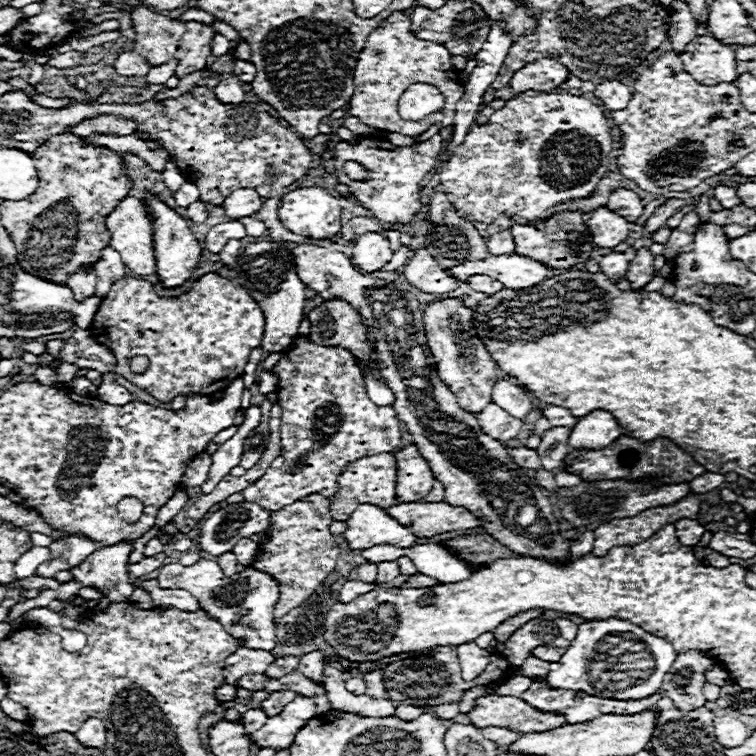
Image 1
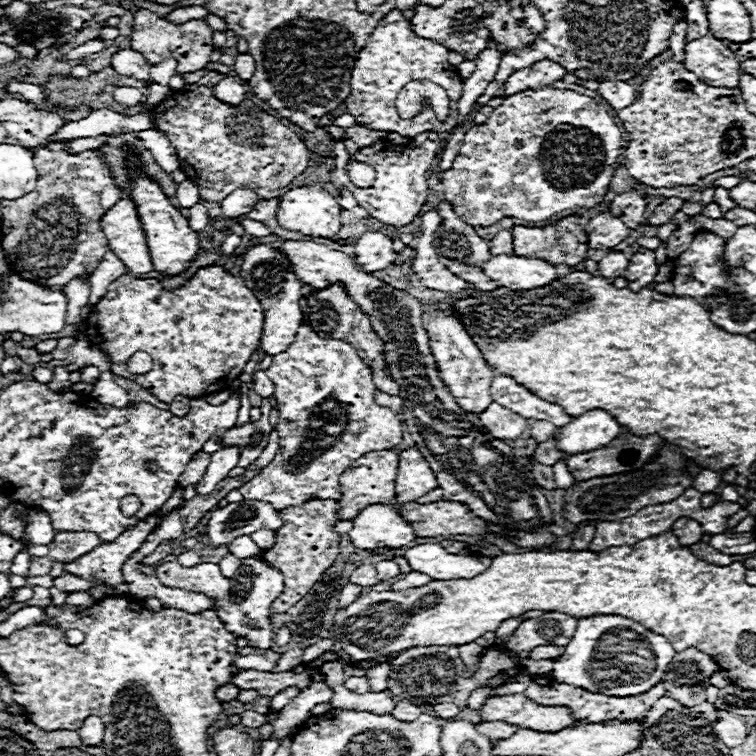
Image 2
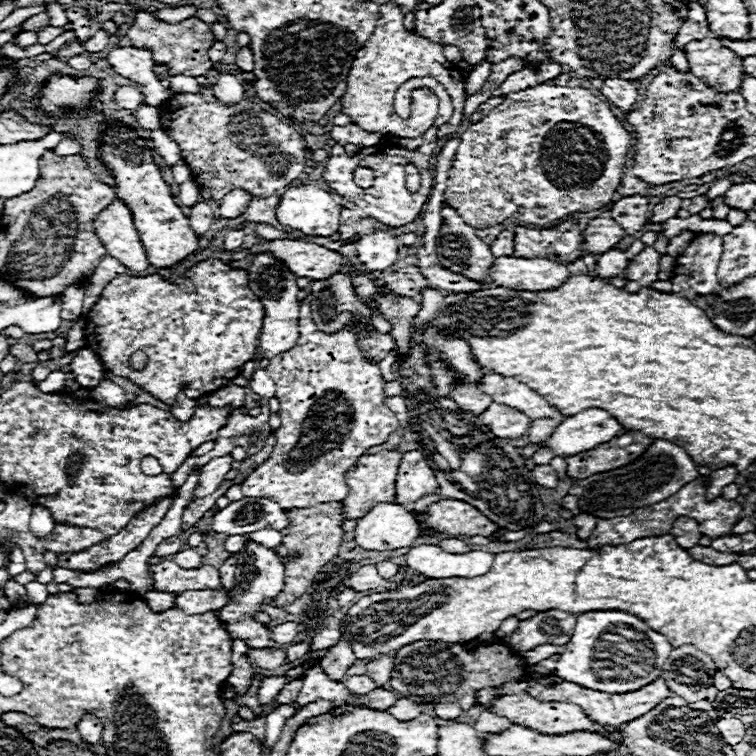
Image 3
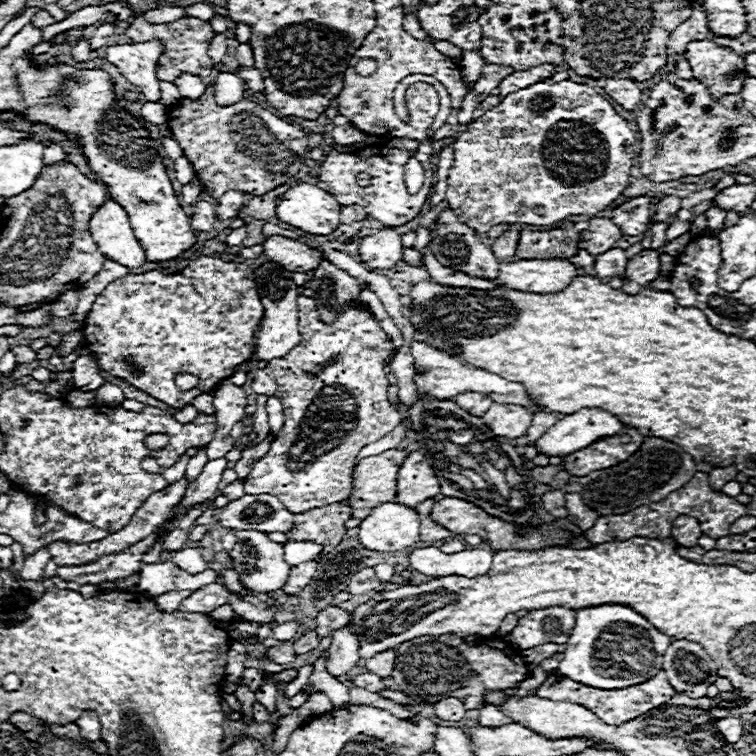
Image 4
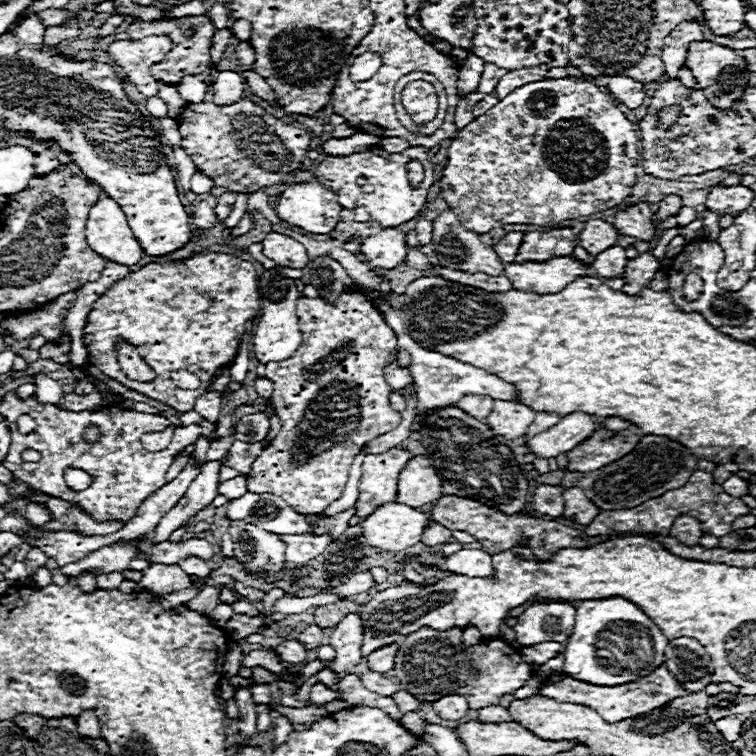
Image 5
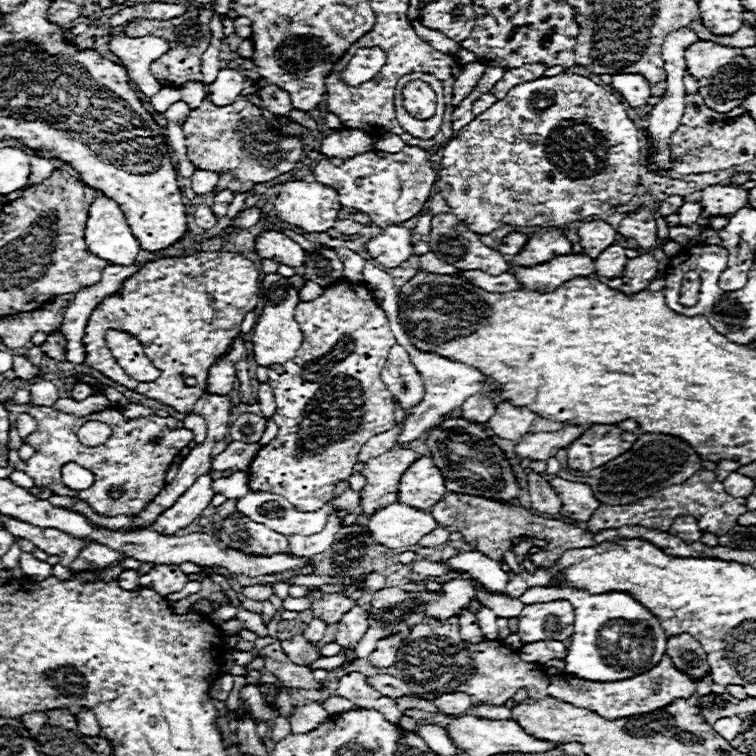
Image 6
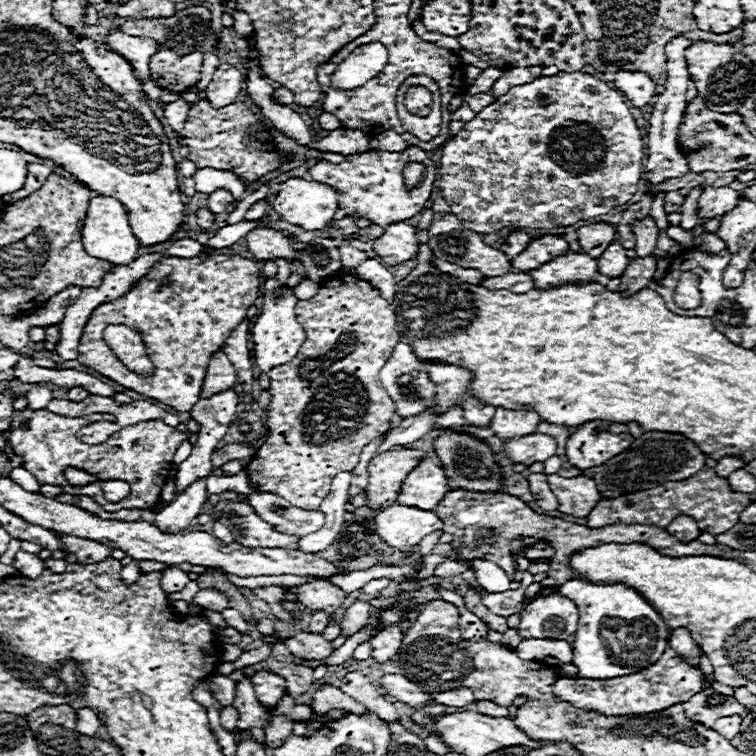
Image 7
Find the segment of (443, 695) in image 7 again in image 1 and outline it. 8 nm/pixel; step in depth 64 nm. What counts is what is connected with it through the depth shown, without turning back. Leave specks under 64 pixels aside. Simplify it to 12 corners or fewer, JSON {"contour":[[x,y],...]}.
{"contour":[[458,704],[436,706],[438,718],[452,720],[458,716]]}

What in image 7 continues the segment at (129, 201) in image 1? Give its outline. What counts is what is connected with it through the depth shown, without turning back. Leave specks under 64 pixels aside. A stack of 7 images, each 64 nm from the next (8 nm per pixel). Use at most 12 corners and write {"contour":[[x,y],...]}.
{"contour":[[90,200],[82,240],[88,254],[130,264],[140,248],[124,206]]}

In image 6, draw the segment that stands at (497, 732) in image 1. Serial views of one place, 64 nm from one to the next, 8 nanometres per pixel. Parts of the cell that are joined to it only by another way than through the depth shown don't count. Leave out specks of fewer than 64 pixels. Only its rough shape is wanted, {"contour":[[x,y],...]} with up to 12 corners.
{"contour":[[478,706],[476,716],[510,720],[506,706]]}

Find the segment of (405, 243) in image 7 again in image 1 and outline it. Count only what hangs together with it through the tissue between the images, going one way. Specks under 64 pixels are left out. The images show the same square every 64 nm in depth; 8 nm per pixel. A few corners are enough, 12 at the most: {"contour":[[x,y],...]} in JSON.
{"contour":[[378,232],[358,236],[352,264],[376,272],[392,258]]}

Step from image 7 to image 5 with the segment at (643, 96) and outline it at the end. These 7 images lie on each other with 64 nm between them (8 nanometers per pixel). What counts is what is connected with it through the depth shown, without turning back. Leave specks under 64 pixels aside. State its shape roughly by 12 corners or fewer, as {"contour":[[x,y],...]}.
{"contour":[[612,76],[608,90],[628,108],[646,96],[644,84],[628,76]]}

